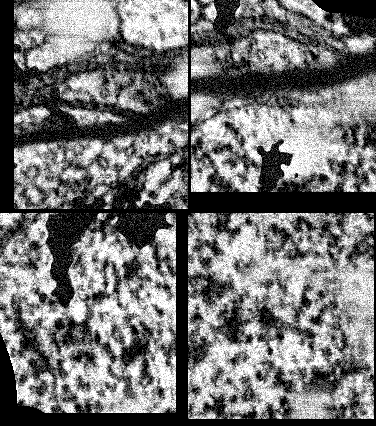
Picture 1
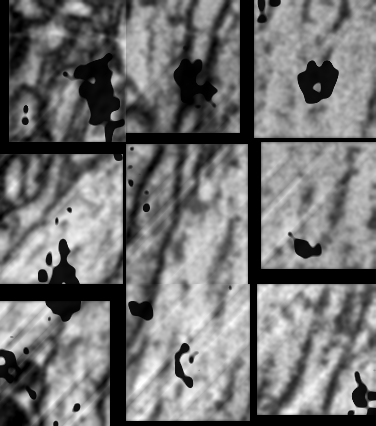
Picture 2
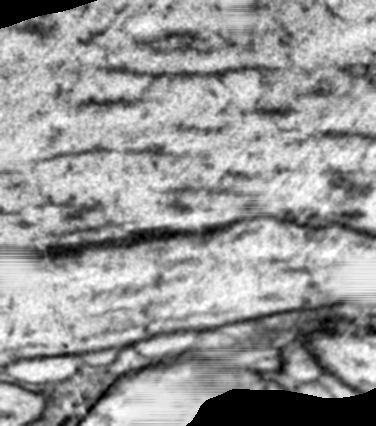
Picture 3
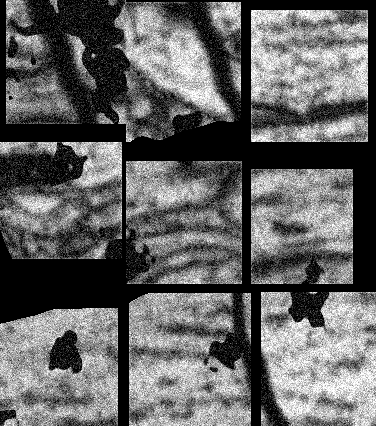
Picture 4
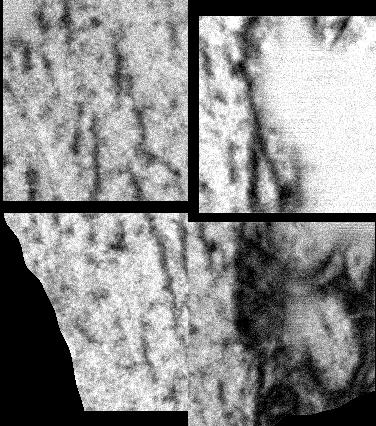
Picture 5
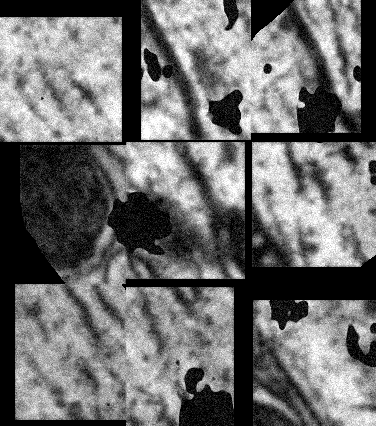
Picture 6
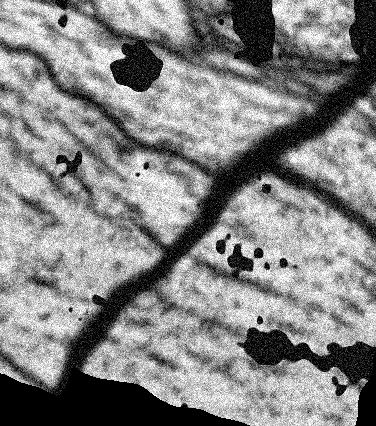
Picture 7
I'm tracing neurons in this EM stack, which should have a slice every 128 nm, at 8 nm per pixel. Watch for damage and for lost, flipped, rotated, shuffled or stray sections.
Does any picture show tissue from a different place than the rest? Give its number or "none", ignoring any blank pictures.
1

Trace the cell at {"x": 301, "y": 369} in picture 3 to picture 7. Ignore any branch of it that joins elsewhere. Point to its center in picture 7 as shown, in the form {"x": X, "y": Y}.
{"x": 210, "y": 0}

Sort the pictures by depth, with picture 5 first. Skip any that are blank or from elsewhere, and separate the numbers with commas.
5, 2, 4, 7, 3, 6

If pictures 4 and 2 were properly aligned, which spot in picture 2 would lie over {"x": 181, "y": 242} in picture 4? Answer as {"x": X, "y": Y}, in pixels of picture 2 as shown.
{"x": 70, "y": 130}

